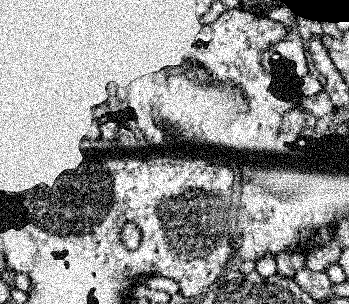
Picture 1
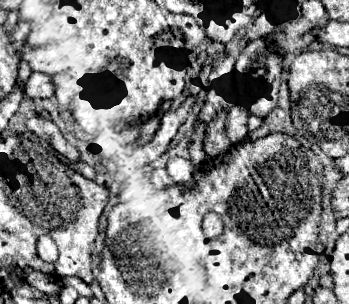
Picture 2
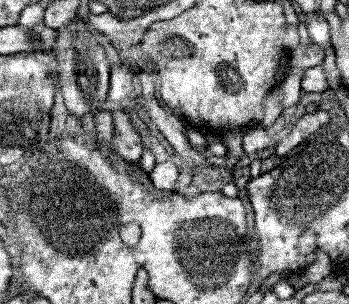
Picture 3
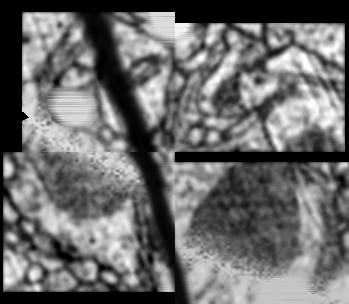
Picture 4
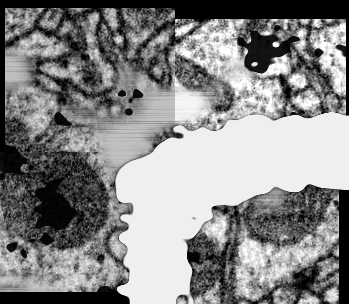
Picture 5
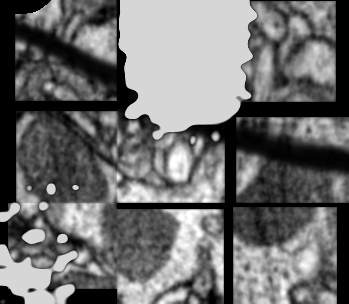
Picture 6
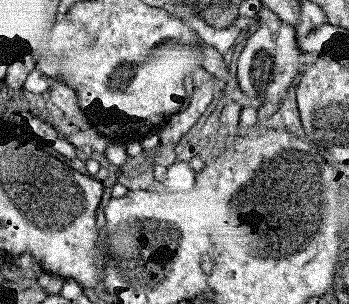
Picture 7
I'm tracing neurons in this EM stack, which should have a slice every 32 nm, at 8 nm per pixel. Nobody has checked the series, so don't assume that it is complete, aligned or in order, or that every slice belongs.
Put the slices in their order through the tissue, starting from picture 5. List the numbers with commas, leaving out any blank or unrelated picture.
5, 4, 1, 7, 6, 3, 2

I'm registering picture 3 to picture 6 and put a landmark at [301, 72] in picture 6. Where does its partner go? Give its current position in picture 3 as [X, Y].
[27, 47]

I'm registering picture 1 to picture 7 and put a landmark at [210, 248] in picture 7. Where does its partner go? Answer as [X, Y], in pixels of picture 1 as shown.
[129, 224]

